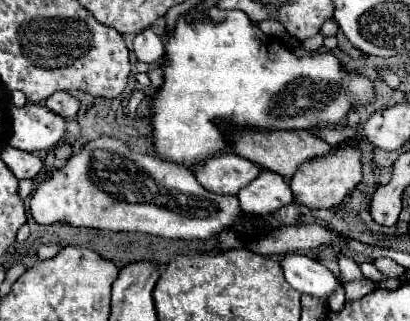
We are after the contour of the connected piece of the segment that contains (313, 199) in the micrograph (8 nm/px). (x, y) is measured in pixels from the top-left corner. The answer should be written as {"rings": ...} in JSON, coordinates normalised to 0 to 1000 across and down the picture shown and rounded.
{"rings":[[[837,449],[822,467],[812,467],[812,480],[739,511],[724,530],[724,542],[710,555],[705,579],[729,642],[778,654],[778,648],[822,642],[876,567],[880,567],[880,474],[851,449]]]}

